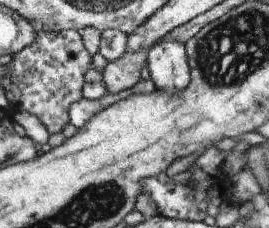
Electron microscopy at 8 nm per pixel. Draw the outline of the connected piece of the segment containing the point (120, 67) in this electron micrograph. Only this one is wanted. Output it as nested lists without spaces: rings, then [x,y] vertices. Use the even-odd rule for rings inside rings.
[[[148,51],[125,53],[115,61],[109,61],[102,76],[109,93],[120,93],[134,87],[141,79],[141,68],[147,62]]]

